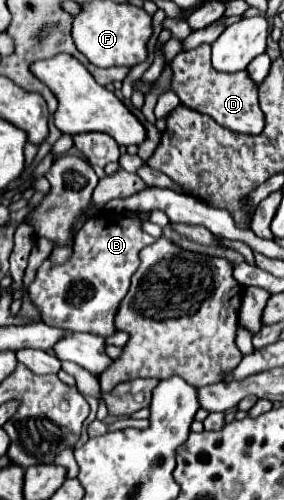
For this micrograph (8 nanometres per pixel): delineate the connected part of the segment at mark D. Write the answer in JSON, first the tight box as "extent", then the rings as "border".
{"extent":[171,43,265,135],"border":[[[203,43],[197,49],[181,51],[171,61],[171,67],[173,67],[171,89],[179,95],[185,107],[213,117],[219,125],[231,131],[249,133],[249,135],[259,135],[263,131],[265,117],[257,99],[257,91],[259,91],[257,83],[247,75],[247,71],[239,71],[231,75],[215,71],[211,65],[211,45]]]}

